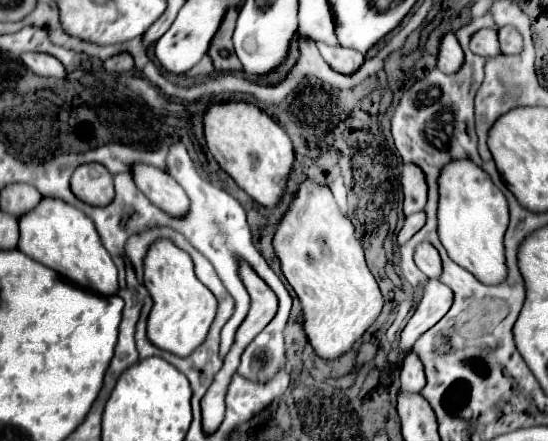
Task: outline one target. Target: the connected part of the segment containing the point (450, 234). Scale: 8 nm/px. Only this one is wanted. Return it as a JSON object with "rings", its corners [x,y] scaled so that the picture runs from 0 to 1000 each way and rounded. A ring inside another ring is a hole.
{"rings":[[[827,365],[801,397],[801,542],[816,578],[856,610],[881,646],[911,646],[925,633],[922,601],[922,524],[929,510],[929,474],[922,442],[900,420],[896,401],[859,365]]]}

